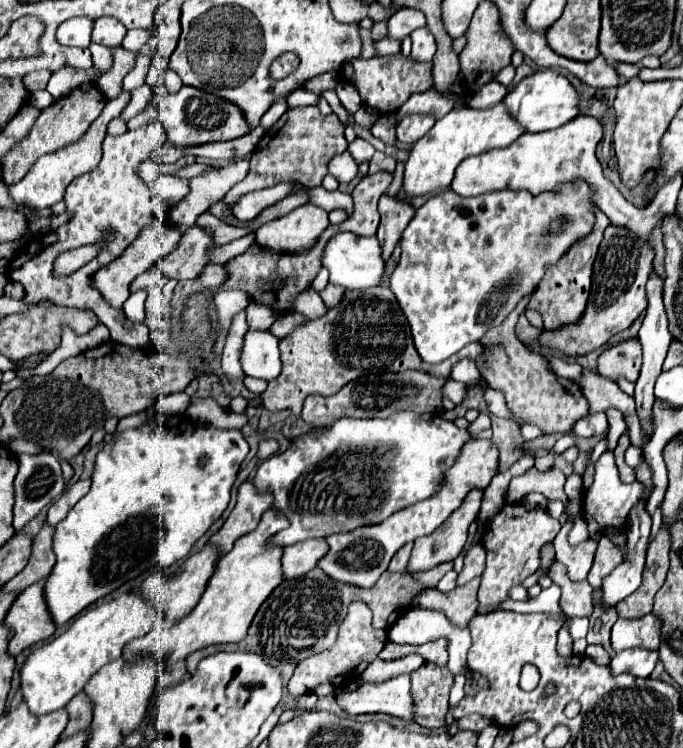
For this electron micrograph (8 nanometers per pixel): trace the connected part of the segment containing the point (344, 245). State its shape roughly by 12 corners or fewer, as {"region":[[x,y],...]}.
{"region":[[350,232],[326,244],[322,266],[346,290],[384,276],[376,238]]}

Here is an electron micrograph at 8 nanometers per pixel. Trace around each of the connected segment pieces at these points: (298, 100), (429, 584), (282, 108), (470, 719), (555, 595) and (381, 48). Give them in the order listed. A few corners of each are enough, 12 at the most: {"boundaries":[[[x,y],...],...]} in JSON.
{"boundaries":[[[306,88],[292,92],[290,106],[318,106],[320,96]],[[452,562],[440,564],[428,572],[420,572],[416,580],[426,588],[434,588]],[[280,98],[262,116],[262,126],[268,130],[286,112],[286,98]],[[476,714],[464,716],[458,730],[480,732],[488,722]],[[552,584],[526,602],[506,600],[498,608],[478,608],[494,610],[544,612],[560,616],[560,586]],[[378,40],[376,50],[380,56],[398,54],[400,40]]]}

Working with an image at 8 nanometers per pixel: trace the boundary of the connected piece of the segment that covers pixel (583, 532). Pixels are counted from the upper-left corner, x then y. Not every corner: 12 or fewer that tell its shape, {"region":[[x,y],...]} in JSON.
{"region":[[577,518],[569,532],[570,544],[576,546],[589,536],[585,520]]}

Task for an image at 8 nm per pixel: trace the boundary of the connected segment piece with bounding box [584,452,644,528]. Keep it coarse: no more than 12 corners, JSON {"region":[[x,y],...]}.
{"region":[[612,452],[596,462],[584,514],[626,526],[644,488],[622,484]]}

